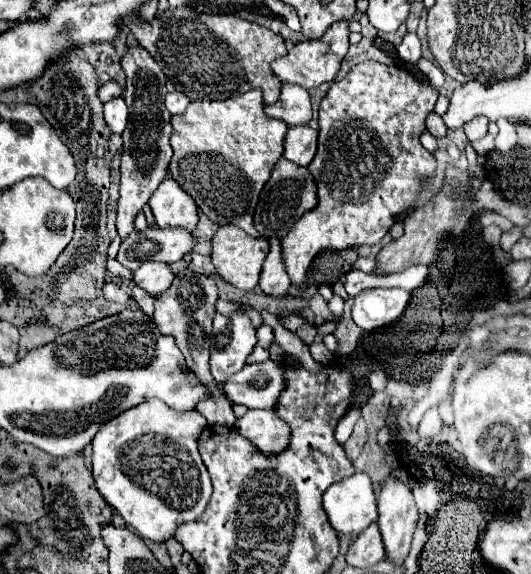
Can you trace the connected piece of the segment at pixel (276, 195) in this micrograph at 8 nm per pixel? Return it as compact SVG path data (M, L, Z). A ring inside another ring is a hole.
M280 158L272 170L272 178L268 180L268 184L264 186L264 190L260 194L260 202L254 212L254 226L256 226L258 234L264 238L282 238L300 220L300 216L304 212L314 210L316 204L318 204L316 182L314 182L314 176L310 176L308 168L290 164L290 160Z

